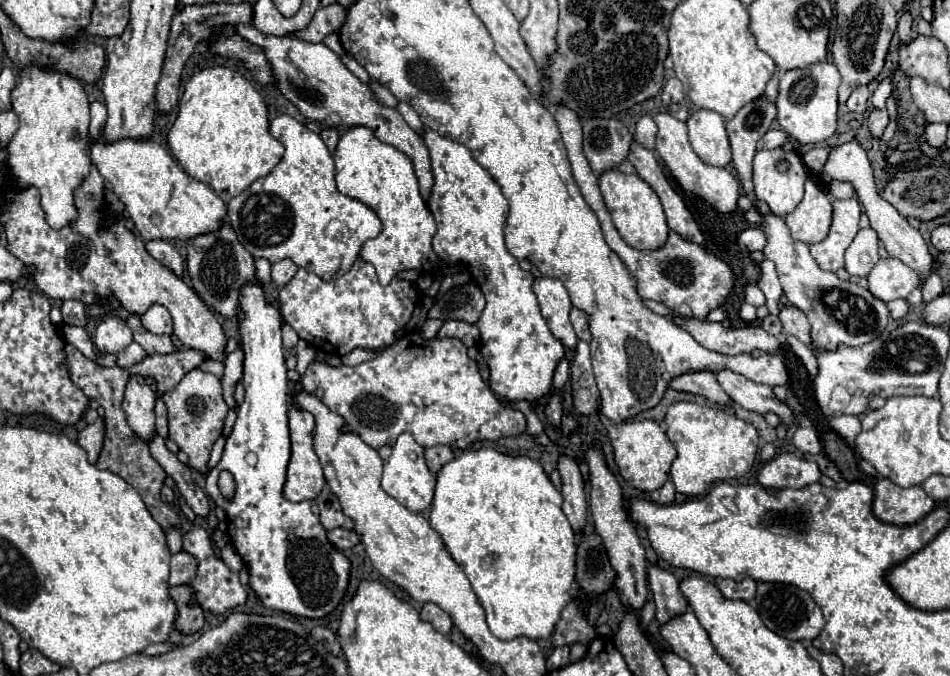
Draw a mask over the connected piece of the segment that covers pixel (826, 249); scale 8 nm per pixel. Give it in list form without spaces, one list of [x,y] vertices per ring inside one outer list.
[[[844,199],[832,203],[832,225],[828,231],[828,237],[820,243],[810,245],[810,253],[816,259],[816,263],[826,271],[836,271],[844,265],[844,251],[850,247],[852,239],[856,237],[858,219],[860,219],[860,205],[858,201]]]

